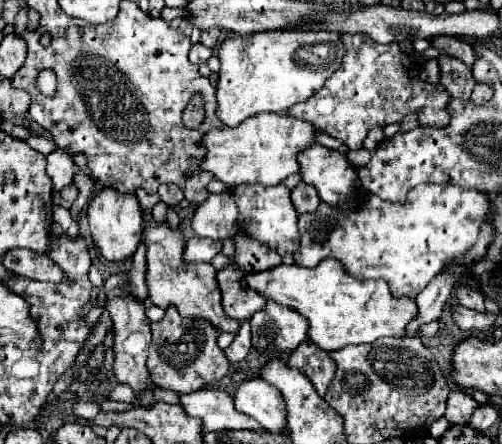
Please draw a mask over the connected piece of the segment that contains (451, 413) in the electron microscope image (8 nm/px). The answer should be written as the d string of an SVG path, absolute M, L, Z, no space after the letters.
M452 390L447 401L444 417L450 425L454 423L468 423L472 417L472 411L478 407L478 403L461 390Z

